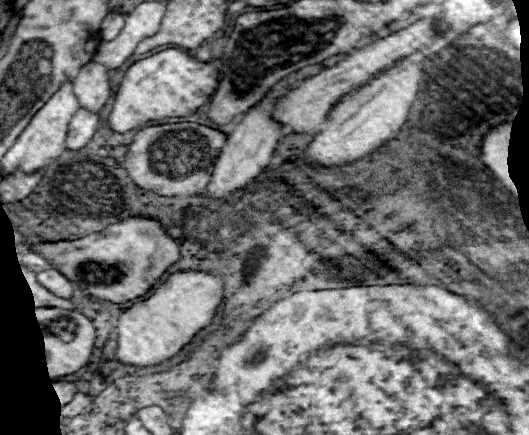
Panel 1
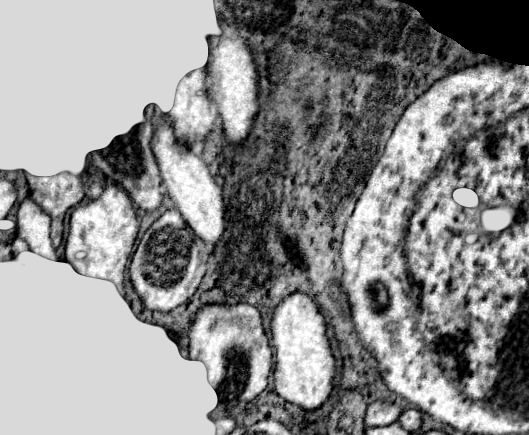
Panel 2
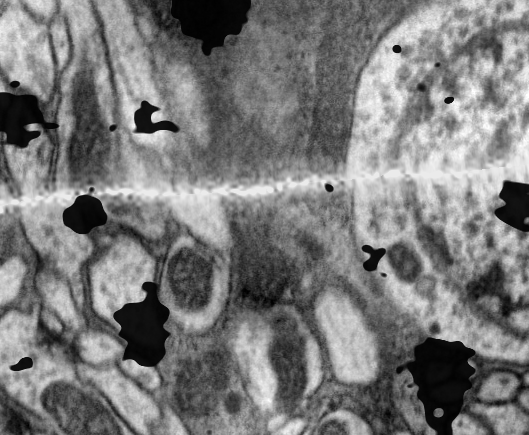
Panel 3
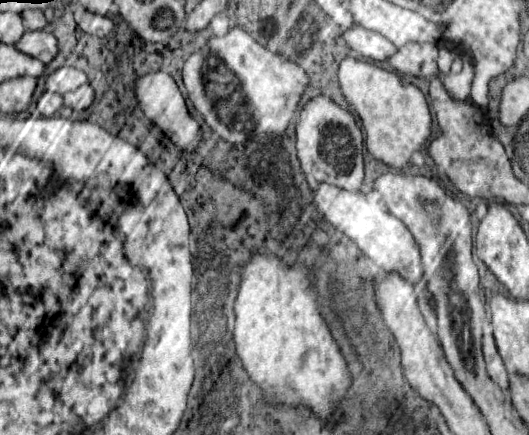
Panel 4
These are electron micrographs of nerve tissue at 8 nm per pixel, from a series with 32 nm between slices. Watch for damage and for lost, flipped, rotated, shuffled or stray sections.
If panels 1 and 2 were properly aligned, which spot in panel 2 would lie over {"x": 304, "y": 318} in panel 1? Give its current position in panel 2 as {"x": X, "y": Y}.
{"x": 372, "y": 234}

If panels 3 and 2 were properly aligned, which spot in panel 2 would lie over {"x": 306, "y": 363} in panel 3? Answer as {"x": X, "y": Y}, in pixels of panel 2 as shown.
{"x": 255, "y": 367}

